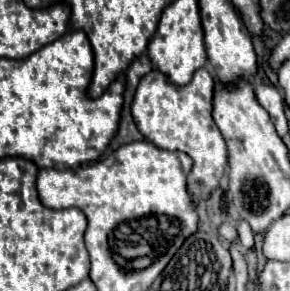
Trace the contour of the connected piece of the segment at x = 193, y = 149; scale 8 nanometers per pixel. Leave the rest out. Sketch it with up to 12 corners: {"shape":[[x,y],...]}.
{"shape":[[152,69],[130,107],[138,131],[190,155],[186,189],[196,207],[228,163],[212,121],[214,77],[184,87]]}

